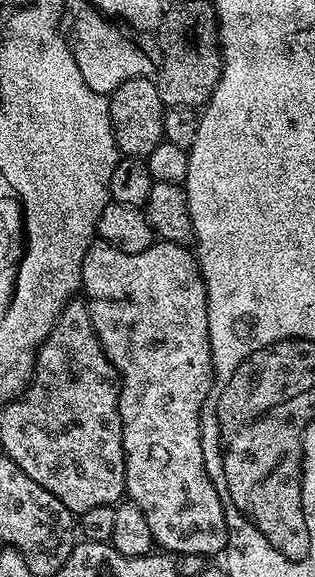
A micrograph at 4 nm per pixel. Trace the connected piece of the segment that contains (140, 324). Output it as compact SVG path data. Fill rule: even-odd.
M95 241L86 250L86 256L82 262L81 294L88 313L92 317L92 325L96 329L96 337L108 357L108 361L118 370L120 386L118 388L118 408L120 409L120 421L122 422L122 444L126 454L126 494L129 502L135 503L144 513L144 521L148 521L148 529L152 533L155 544L163 552L187 555L196 553L213 557L214 554L226 550L226 518L220 497L216 493L216 485L208 477L204 465L204 453L202 452L202 406L210 392L210 386L214 380L214 366L212 365L212 353L210 352L210 338L208 337L208 305L206 304L206 286L202 280L202 270L198 267L195 252L189 246L180 243L168 243L155 241L144 253L120 253L111 243Z

